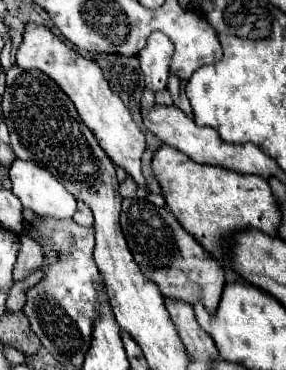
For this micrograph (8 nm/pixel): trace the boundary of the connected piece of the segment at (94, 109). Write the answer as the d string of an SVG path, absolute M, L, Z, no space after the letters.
M26 23L24 39L16 53L16 63L22 69L40 69L48 77L52 77L60 89L72 99L76 105L80 119L86 123L86 127L96 135L100 147L108 153L108 157L126 169L126 173L138 183L138 187L144 187L144 177L140 169L140 157L146 149L146 139L140 127L134 123L128 107L122 103L122 99L112 93L102 69L96 61L84 59L80 53L76 53L72 47L68 47L64 41L60 41L48 27Z

